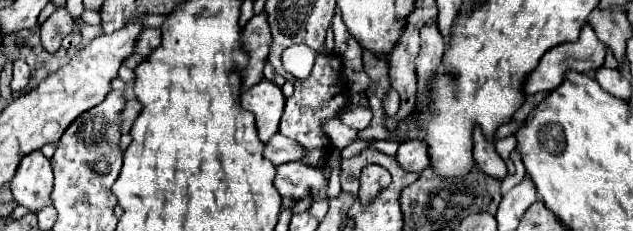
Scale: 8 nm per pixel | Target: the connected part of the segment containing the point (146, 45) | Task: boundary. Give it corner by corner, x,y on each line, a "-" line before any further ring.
145,29
141,33
141,39
137,39
135,53
149,55
153,49
157,49
157,45
161,45
161,31
159,29

